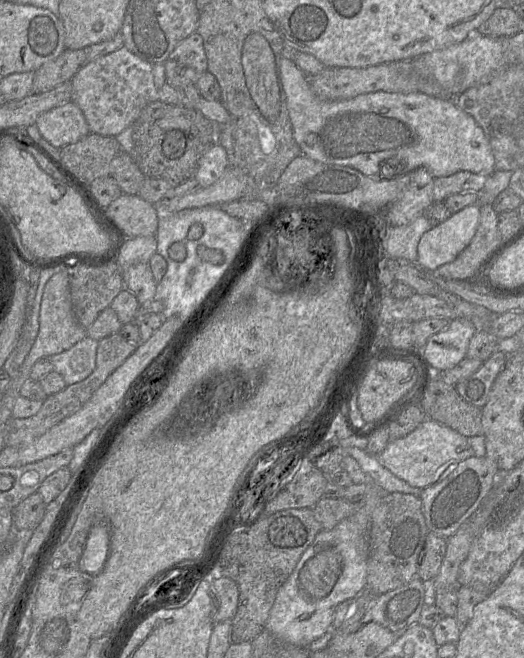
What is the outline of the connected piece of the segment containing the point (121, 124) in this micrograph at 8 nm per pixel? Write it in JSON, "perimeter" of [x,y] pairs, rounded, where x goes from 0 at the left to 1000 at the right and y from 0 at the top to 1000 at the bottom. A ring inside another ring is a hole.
{"perimeter":[[[239,70],[164,94],[134,123],[139,134],[137,155],[156,167],[172,201],[197,207],[221,208],[258,185],[284,157],[303,150],[292,99]]]}

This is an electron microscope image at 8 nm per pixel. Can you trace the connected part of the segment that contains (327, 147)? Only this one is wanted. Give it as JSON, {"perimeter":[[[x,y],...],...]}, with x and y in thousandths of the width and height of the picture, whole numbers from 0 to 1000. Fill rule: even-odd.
{"perimeter":[[[552,87],[552,111],[548,111],[540,123],[540,135],[546,146],[546,160],[555,182],[559,205],[563,214],[571,219],[574,233],[588,240],[626,249],[672,254],[691,264],[704,269],[727,269],[727,252],[737,246],[739,252],[754,258],[754,269],[782,263],[798,255],[813,255],[821,260],[828,271],[859,267],[876,260],[893,260],[906,264],[937,266],[945,255],[945,240],[937,228],[931,210],[922,201],[920,195],[908,187],[901,176],[884,170],[870,160],[865,149],[844,149],[823,146],[805,140],[786,141],[748,141],[735,138],[719,138],[700,143],[689,143],[676,149],[641,153],[618,153],[611,150],[594,135],[588,116],[574,108],[561,93]]]}

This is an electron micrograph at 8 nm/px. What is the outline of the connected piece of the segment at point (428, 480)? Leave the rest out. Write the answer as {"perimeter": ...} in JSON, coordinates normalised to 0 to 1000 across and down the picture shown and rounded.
{"perimeter":[[[813,635],[777,661],[744,669],[719,696],[756,725],[786,740],[809,743],[845,728],[872,704],[903,693],[903,682],[889,663],[830,638]]]}

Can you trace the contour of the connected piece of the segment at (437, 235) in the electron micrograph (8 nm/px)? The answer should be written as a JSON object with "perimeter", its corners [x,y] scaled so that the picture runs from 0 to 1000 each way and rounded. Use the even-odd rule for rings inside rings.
{"perimeter":[[[914,307],[895,312],[815,351],[798,371],[796,398],[826,413],[865,397],[903,363],[914,342],[916,316]]]}

